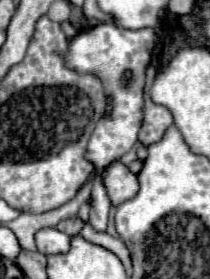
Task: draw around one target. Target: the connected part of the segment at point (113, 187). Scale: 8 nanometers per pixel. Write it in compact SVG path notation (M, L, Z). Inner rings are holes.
M114 162L108 168L104 184L114 206L134 198L134 194L138 192L138 178L122 162Z

